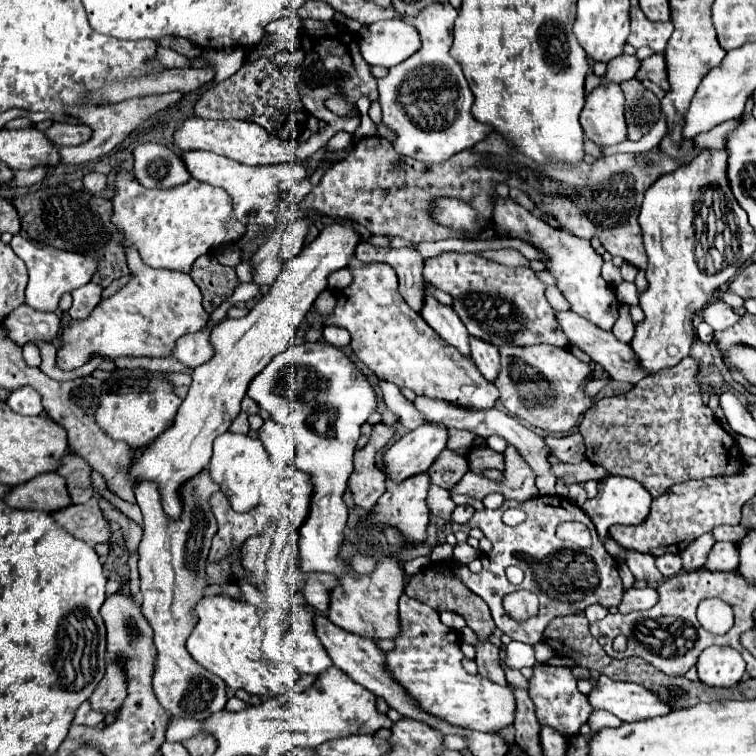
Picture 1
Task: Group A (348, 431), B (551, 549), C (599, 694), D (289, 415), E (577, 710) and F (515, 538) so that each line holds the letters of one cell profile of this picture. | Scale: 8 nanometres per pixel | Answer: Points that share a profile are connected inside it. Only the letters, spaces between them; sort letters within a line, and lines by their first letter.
A D
B F
C
E

